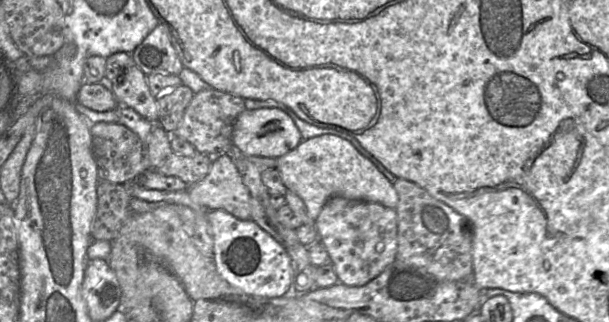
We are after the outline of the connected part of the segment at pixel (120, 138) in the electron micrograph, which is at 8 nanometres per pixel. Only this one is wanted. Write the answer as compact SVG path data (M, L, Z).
M118 122L90 125L92 151L98 166L99 179L112 183L135 181L143 172L143 144L138 135Z

